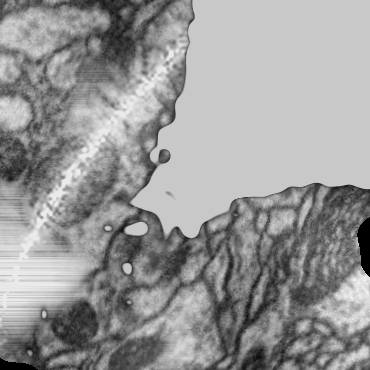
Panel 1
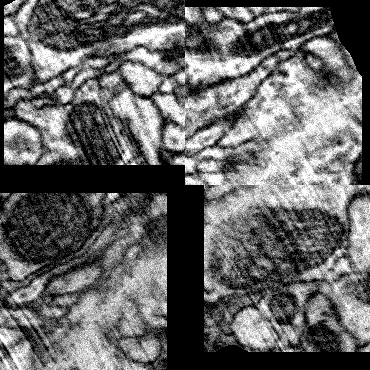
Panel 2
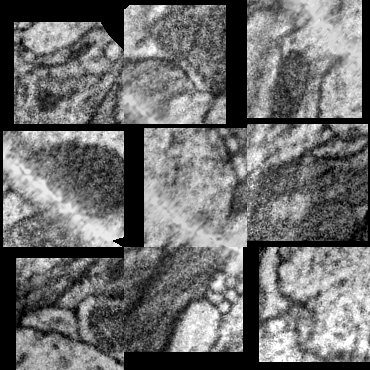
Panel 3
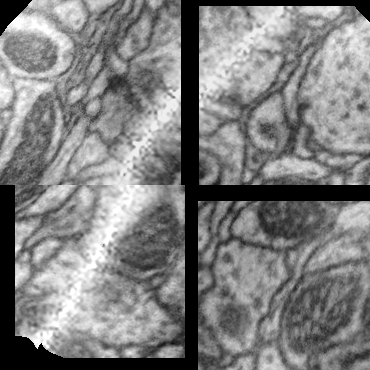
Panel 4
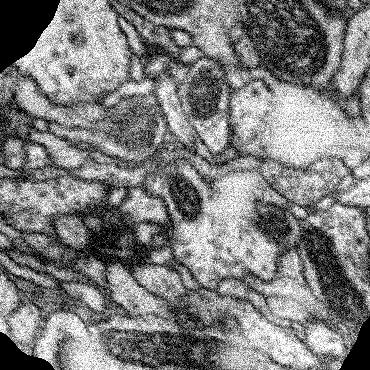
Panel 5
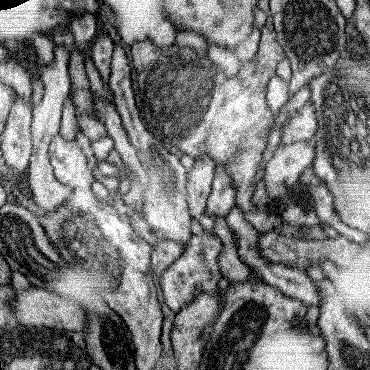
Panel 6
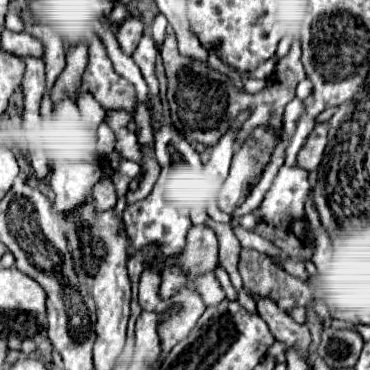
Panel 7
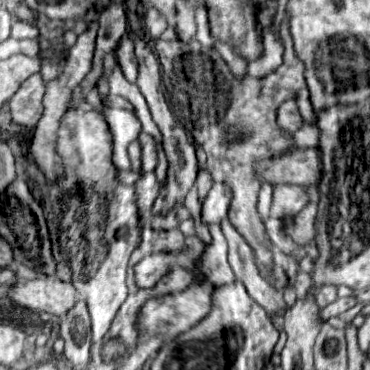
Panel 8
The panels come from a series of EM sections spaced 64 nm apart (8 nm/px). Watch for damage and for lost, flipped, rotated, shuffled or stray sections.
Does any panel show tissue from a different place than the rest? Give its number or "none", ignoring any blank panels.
3

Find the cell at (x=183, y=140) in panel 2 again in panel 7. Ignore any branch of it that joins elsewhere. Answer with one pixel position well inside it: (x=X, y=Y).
(x=254, y=157)

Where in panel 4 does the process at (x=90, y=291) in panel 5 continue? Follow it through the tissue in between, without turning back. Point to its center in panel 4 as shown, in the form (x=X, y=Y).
(x=76, y=94)

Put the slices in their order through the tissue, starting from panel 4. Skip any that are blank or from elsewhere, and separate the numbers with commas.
4, 5, 7, 6, 8, 1, 2

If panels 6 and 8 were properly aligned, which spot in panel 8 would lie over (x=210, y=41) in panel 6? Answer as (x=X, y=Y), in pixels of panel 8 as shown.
(x=225, y=58)

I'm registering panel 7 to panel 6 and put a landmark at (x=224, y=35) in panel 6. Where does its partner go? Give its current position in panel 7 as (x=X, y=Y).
(x=242, y=49)

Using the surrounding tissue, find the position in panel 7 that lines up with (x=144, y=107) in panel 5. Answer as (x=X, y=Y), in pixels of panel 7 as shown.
(x=219, y=102)

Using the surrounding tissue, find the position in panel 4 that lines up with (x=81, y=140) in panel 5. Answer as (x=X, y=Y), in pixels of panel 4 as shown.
(x=275, y=85)

